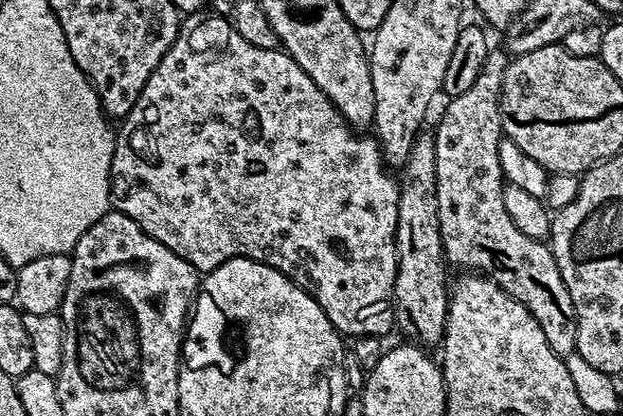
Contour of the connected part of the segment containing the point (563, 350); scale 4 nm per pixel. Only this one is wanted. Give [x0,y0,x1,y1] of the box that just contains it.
[434,49,577,355]

